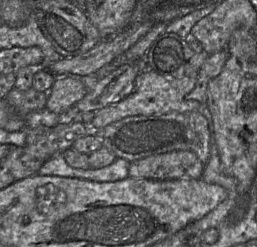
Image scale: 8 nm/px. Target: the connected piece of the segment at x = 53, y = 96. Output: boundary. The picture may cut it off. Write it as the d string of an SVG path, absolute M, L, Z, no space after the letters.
M55 76L56 79L48 91L45 109L60 114L75 106L87 93L80 80L68 76Z

